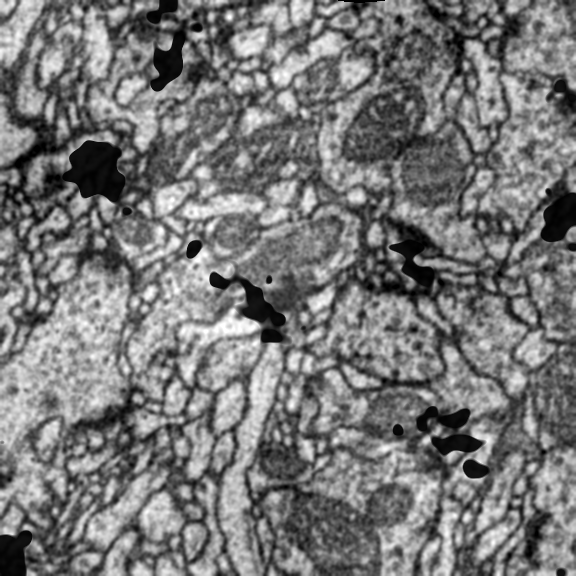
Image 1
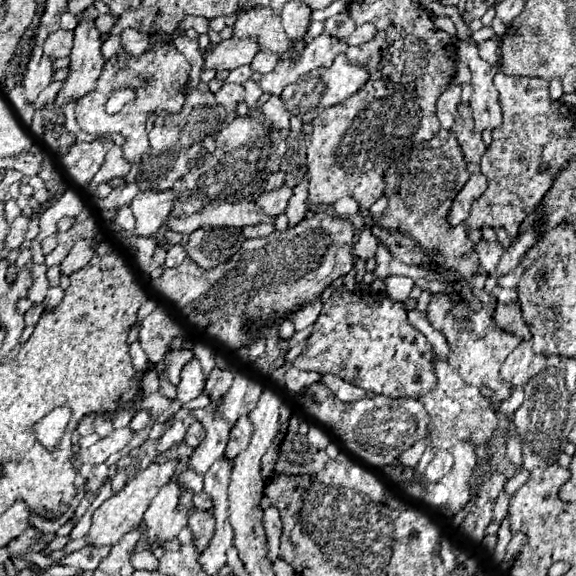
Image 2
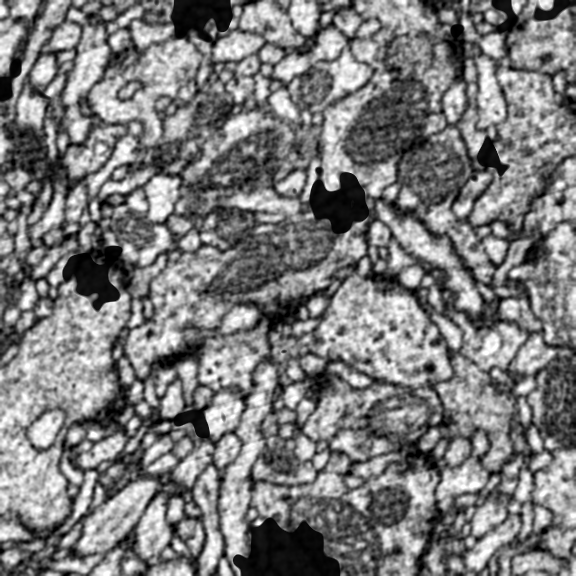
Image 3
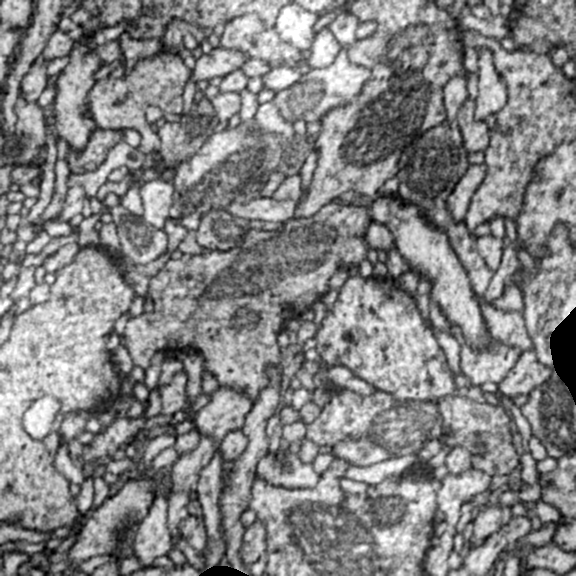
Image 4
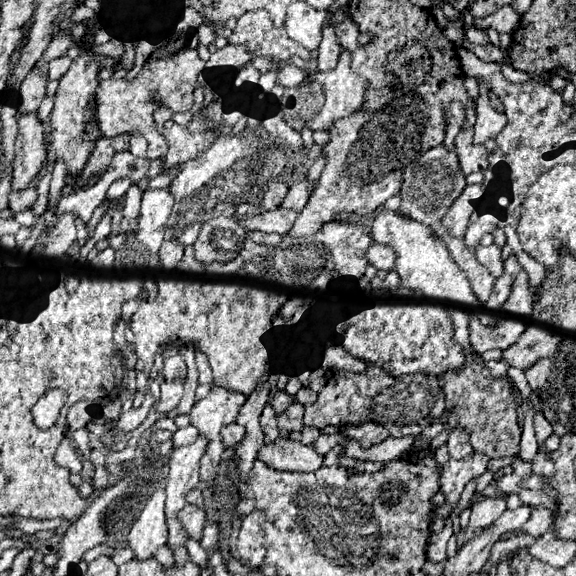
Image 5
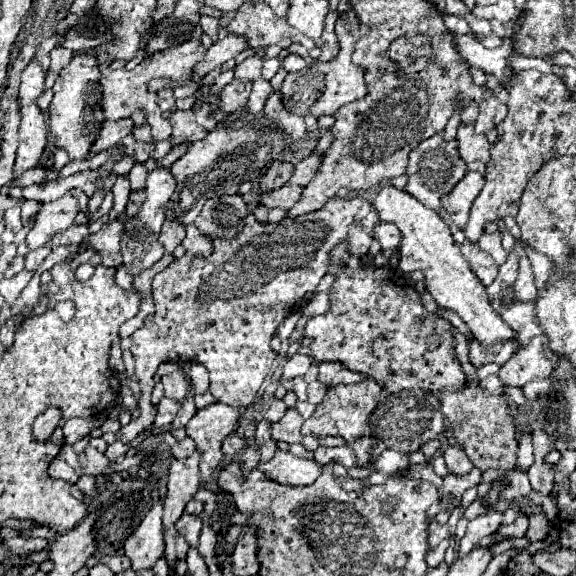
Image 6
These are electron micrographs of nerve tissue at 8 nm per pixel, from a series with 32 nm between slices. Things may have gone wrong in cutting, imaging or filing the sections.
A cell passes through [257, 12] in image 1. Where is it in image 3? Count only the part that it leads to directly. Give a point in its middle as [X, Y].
[265, 17]

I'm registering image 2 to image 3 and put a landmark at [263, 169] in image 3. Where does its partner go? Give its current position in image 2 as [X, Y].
[252, 180]

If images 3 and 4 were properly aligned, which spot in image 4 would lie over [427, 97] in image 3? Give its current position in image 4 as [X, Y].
[426, 90]

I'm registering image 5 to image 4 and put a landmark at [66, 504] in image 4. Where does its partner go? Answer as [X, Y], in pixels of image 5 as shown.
[65, 494]

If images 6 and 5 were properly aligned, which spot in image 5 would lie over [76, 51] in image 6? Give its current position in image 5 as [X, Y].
[74, 60]

